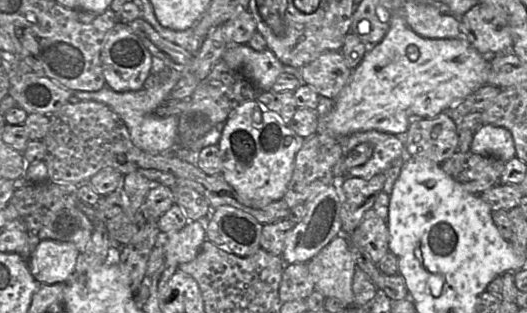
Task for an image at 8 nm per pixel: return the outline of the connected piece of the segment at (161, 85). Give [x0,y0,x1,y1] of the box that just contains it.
[72,67,181,154]

